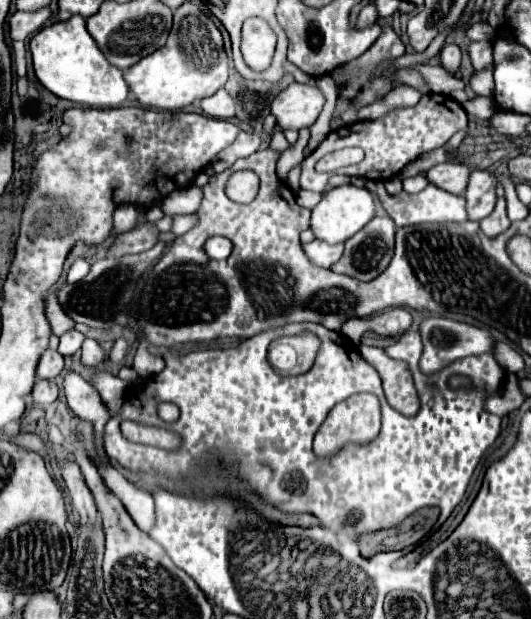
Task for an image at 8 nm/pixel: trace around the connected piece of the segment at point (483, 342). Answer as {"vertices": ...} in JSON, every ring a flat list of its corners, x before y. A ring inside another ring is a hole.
{"vertices":[[430,316,420,324,420,336,422,336,422,344,424,344,424,352,420,358,420,370,424,374,438,372,440,368,448,366,450,362,454,362,458,358,492,352,492,346,494,346,494,340,492,340,488,330,468,326,464,322,448,320,448,318,438,318,438,316]]}

